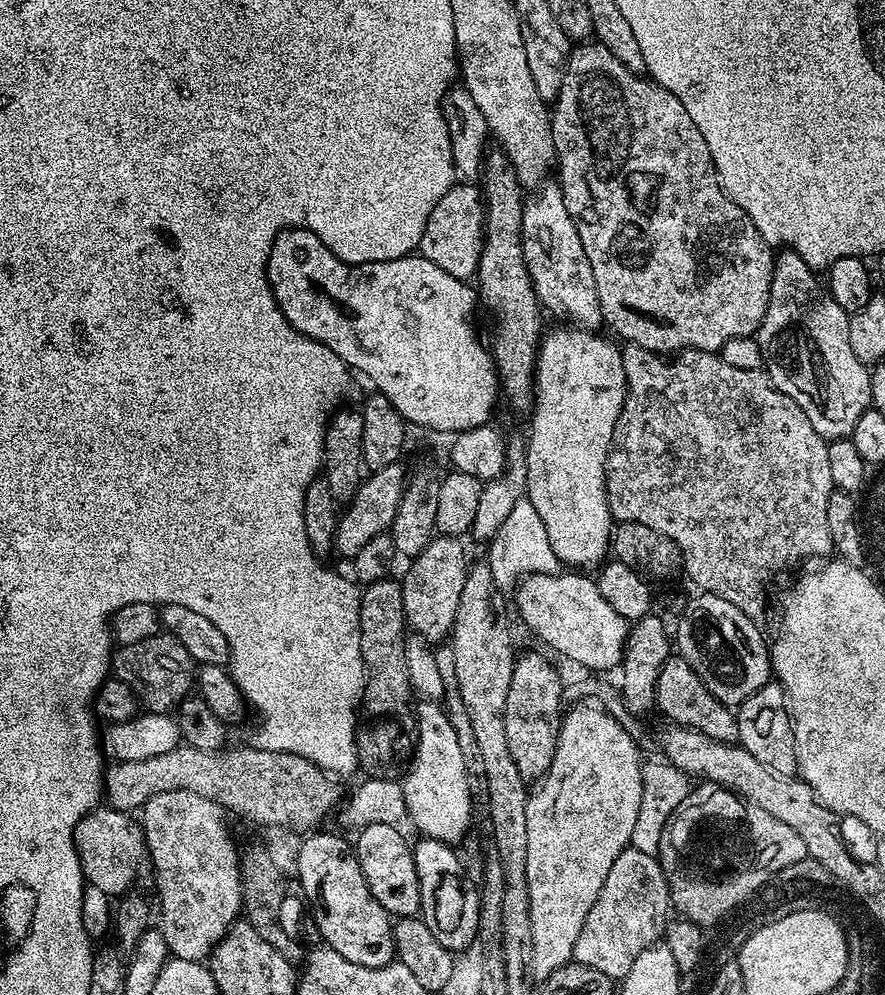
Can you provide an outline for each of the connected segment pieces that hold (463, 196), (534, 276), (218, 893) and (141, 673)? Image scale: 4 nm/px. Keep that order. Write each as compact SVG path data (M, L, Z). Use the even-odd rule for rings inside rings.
M456 182L452 189L438 202L430 216L426 218L426 228L422 230L419 255L425 256L435 266L465 282L471 281L476 274L480 261L480 248L484 245L484 202L482 192L475 183Z
M545 182L539 185L538 191L532 195L536 194L537 196L527 197L527 199L524 200L524 213L522 214L522 222L520 223L520 245L522 246L522 254L524 255L524 265L530 274L536 295L542 298L543 307L547 309L547 311L549 308L550 311L557 312L560 316L565 316L565 318L568 319L565 321L567 321L569 325L585 330L599 329L602 324L602 317L600 315L600 303L598 302L598 286L594 286L594 270L590 270L590 262L586 258L586 250L582 250L582 238L578 238L578 230L566 210L566 202L564 201L564 195L562 194L559 183L552 182L551 184L551 182Z
M186 790L159 792L142 809L142 827L146 856L157 868L156 896L160 899L158 931L166 942L169 953L177 960L207 961L212 947L237 923L242 912L240 888L241 853L236 844L228 840L224 829L224 816L220 805Z
M157 634L142 642L117 647L110 660L110 668L118 674L119 680L132 688L137 701L148 710L159 709L167 696L171 705L176 706L194 688L193 661L189 659L186 647L169 634Z

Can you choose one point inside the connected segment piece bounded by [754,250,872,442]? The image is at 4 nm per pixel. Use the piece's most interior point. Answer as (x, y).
(803, 337)

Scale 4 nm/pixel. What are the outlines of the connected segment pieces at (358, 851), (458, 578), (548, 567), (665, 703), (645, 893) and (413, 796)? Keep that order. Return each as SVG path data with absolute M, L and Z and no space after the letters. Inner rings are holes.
M367 824L359 829L357 836L360 837L354 840L354 851L370 894L374 894L376 901L392 918L416 916L420 911L418 870L414 870L412 844L404 841L400 831L401 829L394 825Z
M437 535L422 550L413 557L408 565L408 573L402 576L400 589L402 590L402 606L404 607L404 619L407 627L424 641L434 642L449 635L452 631L452 623L458 610L458 598L462 598L462 586L466 582L466 574L470 567L469 561L464 561L464 548L461 541L454 536Z
M527 498L518 501L510 514L506 514L502 526L498 526L498 534L494 534L487 548L486 563L497 589L500 590L508 587L511 589L525 576L531 576L534 572L555 573L558 568L554 550L550 546L550 540L546 538L542 518L538 518L538 512Z
M673 654L662 666L656 683L656 708L673 724L681 724L683 728L693 728L696 732L706 734L723 744L734 744L740 739L736 713L731 707L718 698L702 682L702 678L686 662L683 656Z
M631 846L625 848L622 854L618 854L618 858L614 858L614 866L610 866L610 874L606 874L606 882L582 926L582 934L578 934L578 942L574 946L575 963L585 964L613 978L622 978L638 954L657 939L662 921L669 915L667 912L670 912L668 883L660 869L659 859Z
M417 703L414 715L416 746L399 785L405 798L407 819L420 831L421 837L442 840L445 844L456 846L468 832L474 805L469 783L466 782L466 769L457 735L454 726L450 724L450 718L439 703Z

